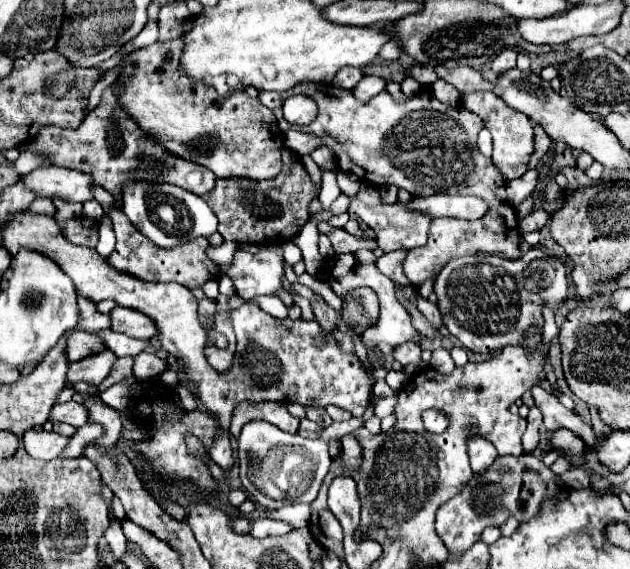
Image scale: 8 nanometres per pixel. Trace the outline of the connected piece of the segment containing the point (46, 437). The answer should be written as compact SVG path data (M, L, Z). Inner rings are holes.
M27 430L23 436L25 450L29 452L29 456L33 456L37 460L57 458L63 452L63 448L67 446L67 440L69 438L59 436L57 432L47 432L47 430L41 430L41 432Z

